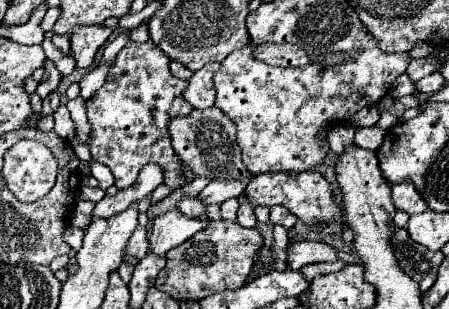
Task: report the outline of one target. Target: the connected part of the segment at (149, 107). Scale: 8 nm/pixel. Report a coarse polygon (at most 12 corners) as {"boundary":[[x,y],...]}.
{"boundary":[[153,41],[87,101],[91,155],[129,187],[149,161],[183,187],[167,123],[193,109]]}

